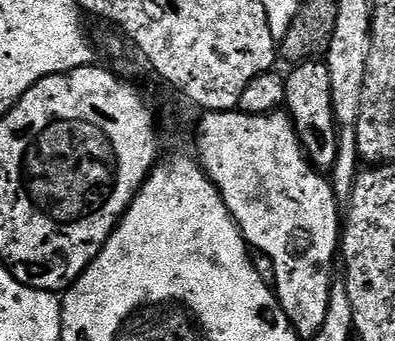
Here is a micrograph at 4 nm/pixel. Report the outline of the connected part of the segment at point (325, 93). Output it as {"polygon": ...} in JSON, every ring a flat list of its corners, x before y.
{"polygon":[[317,58,295,65,291,71,284,81,283,107,292,118,300,144,312,167,324,174,331,173,338,158,338,138,334,102,330,102,330,70,323,59]]}

